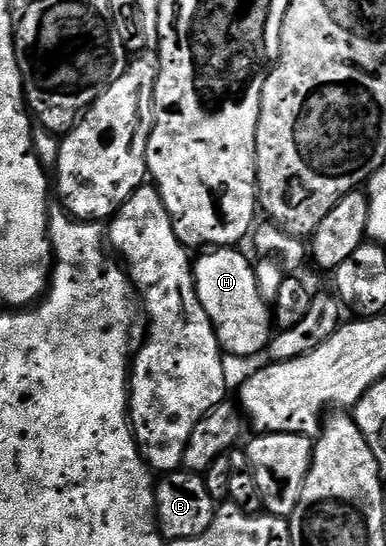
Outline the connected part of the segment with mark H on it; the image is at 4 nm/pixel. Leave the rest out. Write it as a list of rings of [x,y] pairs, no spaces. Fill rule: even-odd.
[[[216,247],[201,252],[194,261],[196,294],[225,354],[252,357],[255,353],[263,354],[267,350],[268,343],[274,336],[274,318],[269,302],[264,301],[258,291],[253,262],[248,262],[240,251],[236,247]]]

